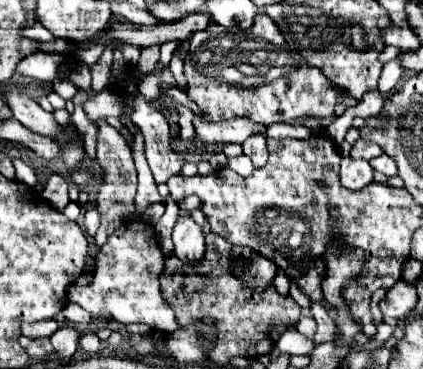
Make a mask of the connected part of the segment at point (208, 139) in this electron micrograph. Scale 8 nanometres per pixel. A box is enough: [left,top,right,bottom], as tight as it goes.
[192,115,266,149]

